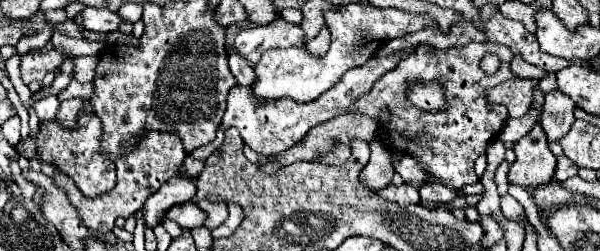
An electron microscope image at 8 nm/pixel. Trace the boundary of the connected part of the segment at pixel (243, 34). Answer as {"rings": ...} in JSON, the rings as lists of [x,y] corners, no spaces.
{"rings":[[[278,17],[270,25],[240,31],[236,35],[234,47],[244,59],[248,59],[252,65],[256,65],[262,51],[286,49],[286,47],[304,47],[302,35],[304,35],[304,31],[300,25],[292,25],[292,23],[284,21],[282,17]]]}

